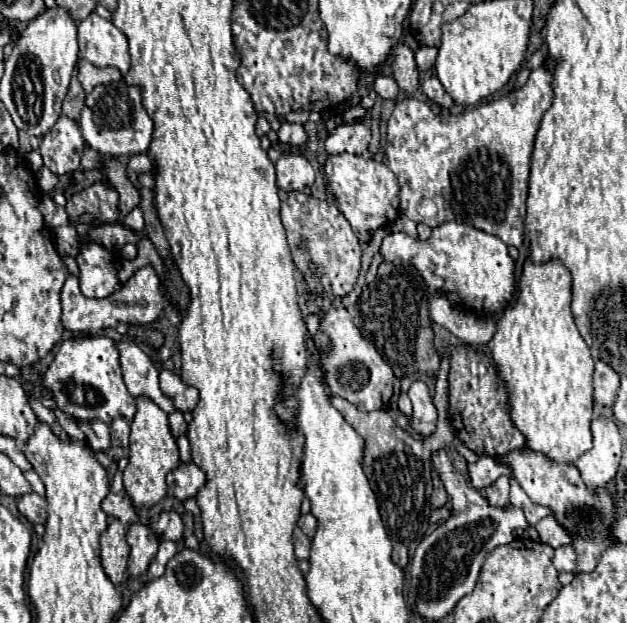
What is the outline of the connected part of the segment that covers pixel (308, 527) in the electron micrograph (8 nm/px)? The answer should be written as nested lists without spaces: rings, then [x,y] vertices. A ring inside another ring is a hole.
[[[303,514],[303,516],[299,518],[299,528],[301,528],[309,538],[313,538],[313,536],[315,536],[315,530],[317,530],[317,520],[315,520],[315,516],[313,516],[313,514]]]

